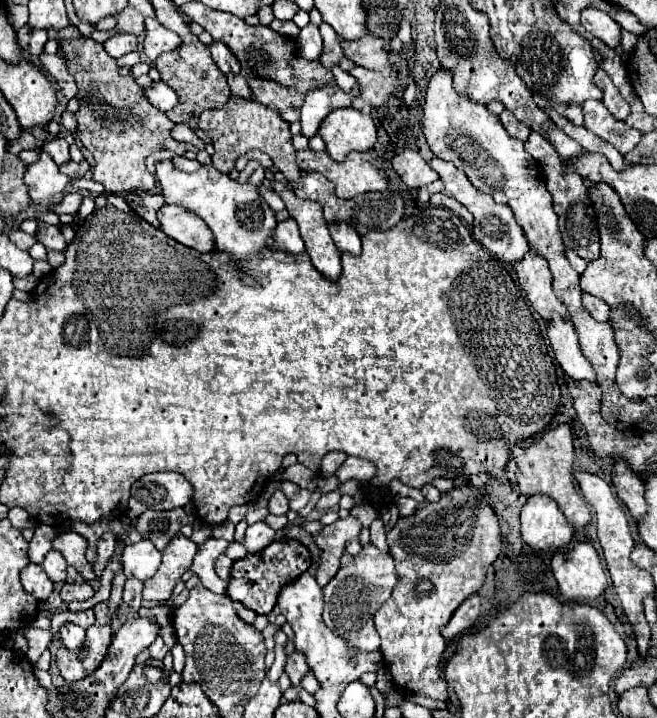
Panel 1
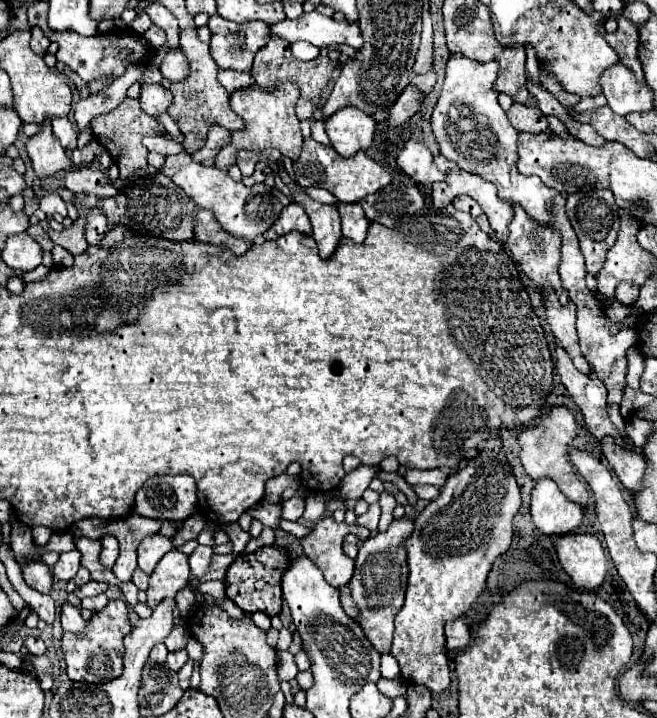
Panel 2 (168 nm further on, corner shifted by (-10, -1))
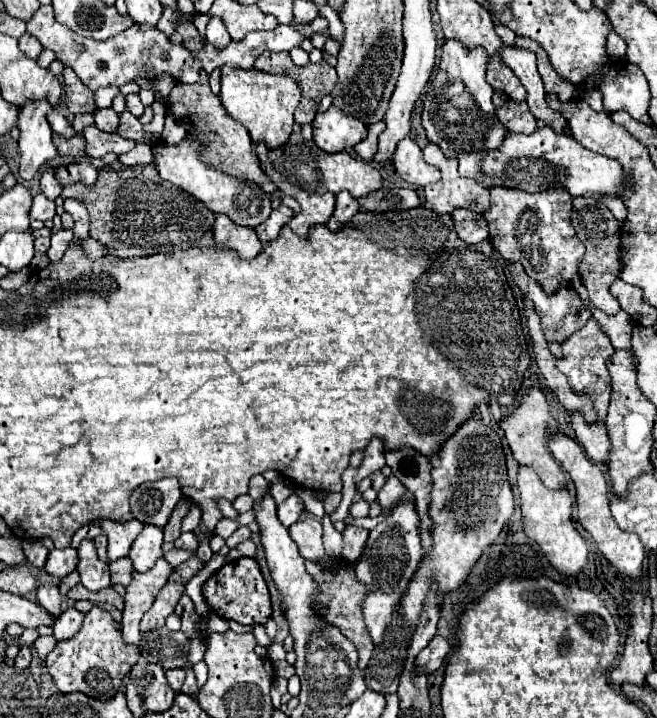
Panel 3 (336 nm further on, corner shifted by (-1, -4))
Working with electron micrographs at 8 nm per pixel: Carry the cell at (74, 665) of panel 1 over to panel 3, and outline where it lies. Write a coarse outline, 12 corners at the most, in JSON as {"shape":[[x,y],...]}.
{"shape":[[94,606],[46,658],[62,694],[110,700],[140,652]]}

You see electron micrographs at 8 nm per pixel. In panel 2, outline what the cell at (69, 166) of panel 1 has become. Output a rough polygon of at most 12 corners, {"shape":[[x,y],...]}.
{"shape":[[99,143],[69,153],[75,167],[89,167],[103,151]]}

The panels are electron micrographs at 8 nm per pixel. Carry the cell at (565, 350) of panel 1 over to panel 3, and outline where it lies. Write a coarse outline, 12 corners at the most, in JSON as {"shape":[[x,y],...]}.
{"shape":[[508,262],[532,300],[550,352],[588,322],[590,308],[570,282],[546,294],[522,264]]}

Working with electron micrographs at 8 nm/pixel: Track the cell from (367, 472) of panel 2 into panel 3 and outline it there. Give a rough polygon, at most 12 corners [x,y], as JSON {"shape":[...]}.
{"shape":[[372,438],[356,482],[384,468],[384,442]]}

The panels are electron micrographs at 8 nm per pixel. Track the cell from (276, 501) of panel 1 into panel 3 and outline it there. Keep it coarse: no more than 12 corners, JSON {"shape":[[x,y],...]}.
{"shape":[[296,494],[278,504],[278,518],[286,528],[302,516],[304,504]]}

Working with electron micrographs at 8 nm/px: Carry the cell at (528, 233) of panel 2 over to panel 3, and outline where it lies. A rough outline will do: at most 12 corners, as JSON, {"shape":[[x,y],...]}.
{"shape":[[496,186],[484,218],[494,248],[548,294],[584,246],[572,196]]}

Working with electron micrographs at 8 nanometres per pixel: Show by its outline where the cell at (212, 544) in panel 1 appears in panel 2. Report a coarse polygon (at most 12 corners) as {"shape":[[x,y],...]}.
{"shape":[[199,545],[189,555],[191,575],[203,579],[213,557],[211,545]]}

